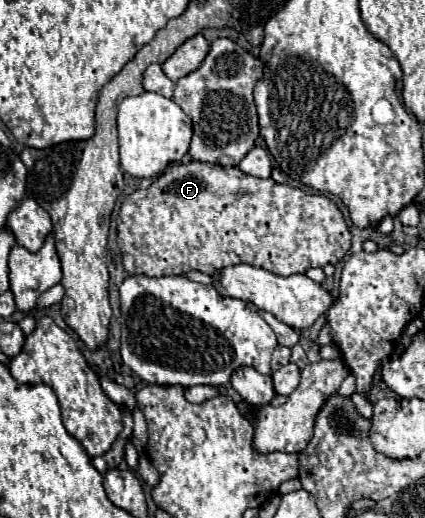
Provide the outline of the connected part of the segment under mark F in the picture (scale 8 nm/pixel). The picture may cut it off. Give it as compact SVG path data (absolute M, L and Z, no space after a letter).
M187 161L187 163L175 163L169 165L167 171L163 171L147 189L137 189L131 195L125 197L121 203L120 212L117 219L117 245L121 249L121 259L123 267L129 275L145 275L145 277L163 277L163 275L183 275L187 271L201 271L201 273L219 273L221 269L229 265L239 265L239 263L249 263L253 267L263 267L275 275L295 275L295 273L305 273L311 267L323 267L327 263L335 265L351 247L351 233L345 225L345 219L337 205L327 199L325 195L309 195L303 189L295 189L289 185L279 185L273 179L259 179L243 173L239 167L221 167L221 165L211 165L211 163L199 163L199 161Z

